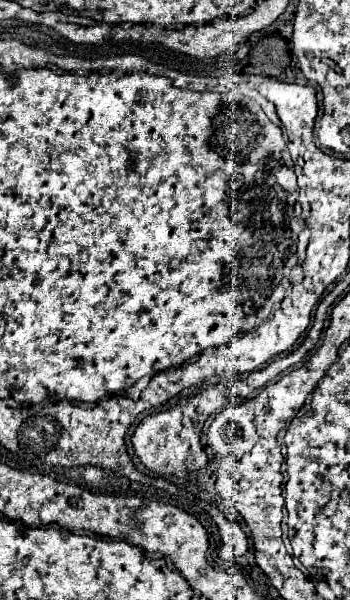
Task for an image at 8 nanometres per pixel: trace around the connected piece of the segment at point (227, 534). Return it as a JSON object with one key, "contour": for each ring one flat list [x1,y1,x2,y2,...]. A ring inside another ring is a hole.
{"contour":[[210,508,208,514,210,514,212,520,216,522,218,532,220,532,222,539,223,544,220,549,220,558,232,563,234,558,244,556,248,551,248,538,239,523,226,520,226,516,224,516,218,508]]}

